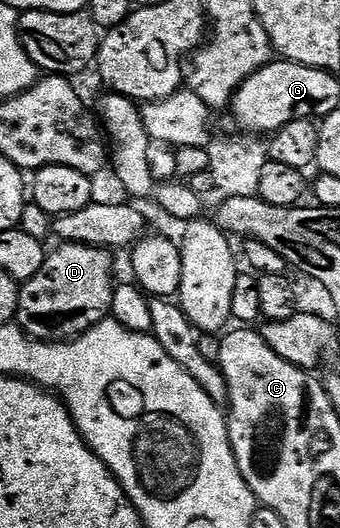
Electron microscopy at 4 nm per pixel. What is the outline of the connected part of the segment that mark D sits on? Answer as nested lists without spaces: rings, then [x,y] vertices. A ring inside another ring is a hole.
[[[63,243],[60,249],[51,249],[45,263],[33,279],[22,282],[19,290],[19,311],[21,327],[28,337],[35,337],[38,341],[70,341],[86,330],[91,329],[110,314],[116,282],[111,281],[112,250],[99,249],[95,245],[73,245]]]

